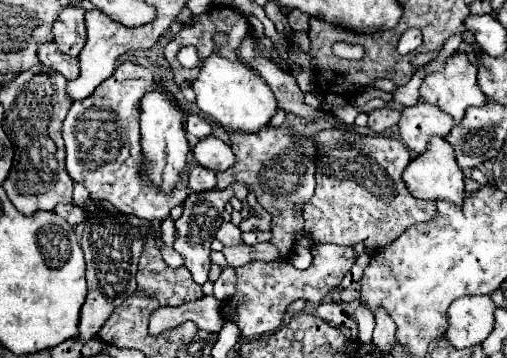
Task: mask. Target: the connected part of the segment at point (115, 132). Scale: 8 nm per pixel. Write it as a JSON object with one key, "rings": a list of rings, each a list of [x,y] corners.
{"rings":[[[126,60],[96,88],[92,96],[88,96],[84,102],[80,100],[72,104],[62,124],[68,176],[86,186],[94,200],[106,200],[116,210],[148,222],[164,220],[174,206],[188,198],[188,172],[194,164],[194,160],[188,158],[186,172],[170,194],[162,192],[160,188],[152,188],[150,180],[144,176],[144,158],[140,146],[140,100],[156,84],[158,82],[154,80],[152,70]]]}

